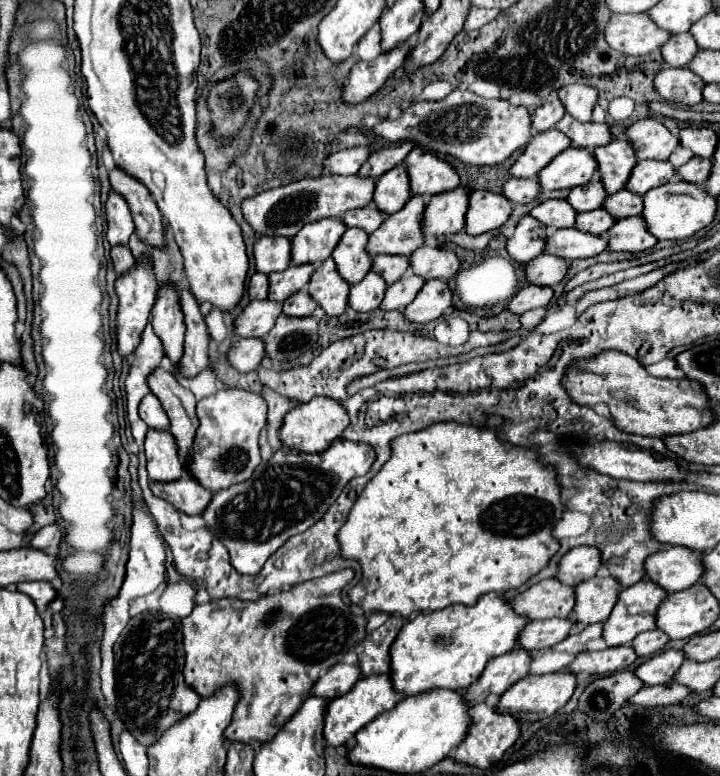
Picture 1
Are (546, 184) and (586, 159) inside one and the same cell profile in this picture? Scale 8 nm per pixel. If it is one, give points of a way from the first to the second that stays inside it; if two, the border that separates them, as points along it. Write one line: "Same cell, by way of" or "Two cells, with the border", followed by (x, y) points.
Same cell, by way of (567, 161)

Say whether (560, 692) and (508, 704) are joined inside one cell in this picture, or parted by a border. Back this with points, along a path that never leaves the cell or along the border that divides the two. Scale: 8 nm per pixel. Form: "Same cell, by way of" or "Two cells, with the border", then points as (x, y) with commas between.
Same cell, by way of (561, 697), (544, 694)

